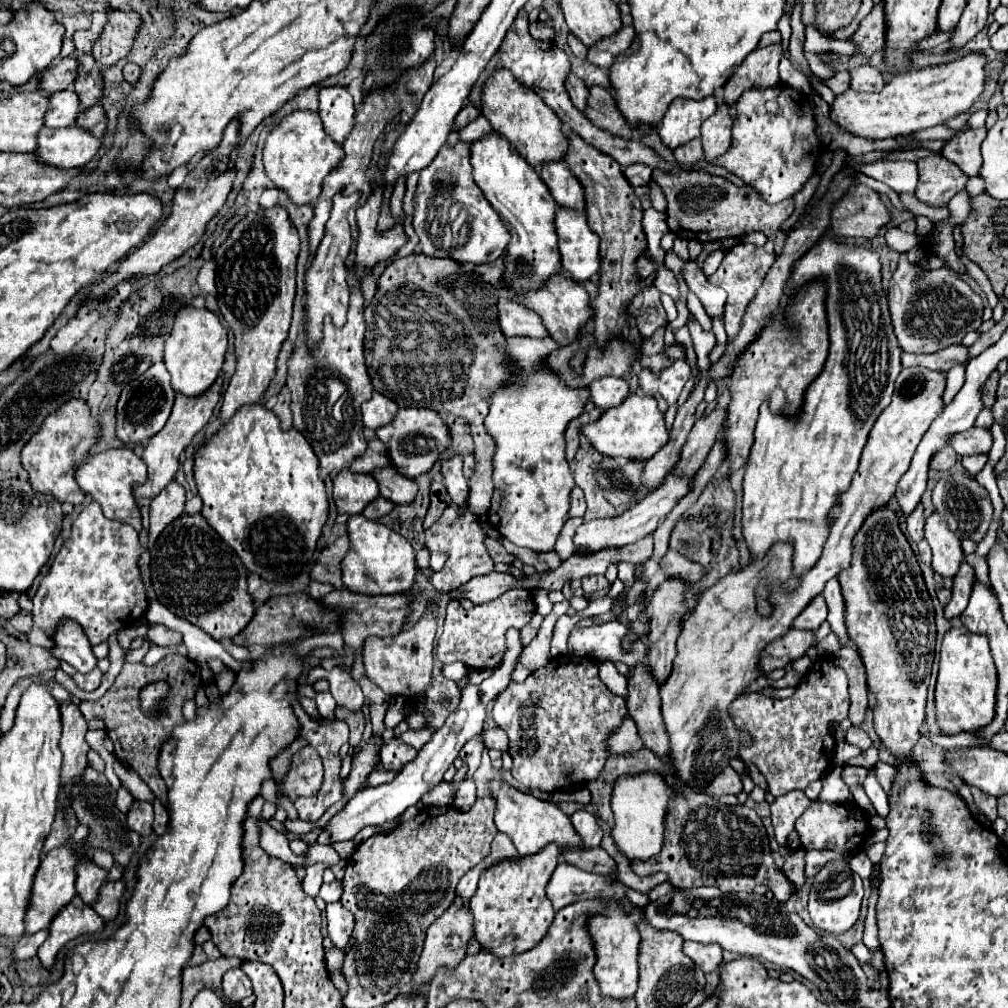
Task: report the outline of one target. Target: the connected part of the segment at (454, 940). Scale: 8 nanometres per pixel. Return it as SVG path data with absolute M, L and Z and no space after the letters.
M455 898L455 902L443 912L443 916L437 918L427 930L425 946L421 952L415 980L411 982L411 990L421 992L423 986L427 986L431 982L431 978L439 966L457 966L457 962L461 962L461 958L467 952L467 942L471 940L471 936L473 936L473 916L469 914L467 908L463 908L463 900Z

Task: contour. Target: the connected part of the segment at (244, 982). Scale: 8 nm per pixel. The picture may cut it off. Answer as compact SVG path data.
M233 968L229 972L223 974L223 994L231 1000L231 1002L237 1002L237 1000L243 1000L247 996L253 994L253 986L247 978L247 974L241 970L241 968Z

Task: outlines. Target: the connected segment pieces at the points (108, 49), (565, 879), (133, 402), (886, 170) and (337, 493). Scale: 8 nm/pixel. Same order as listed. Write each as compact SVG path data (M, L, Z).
M111 10L103 34L93 46L93 56L99 62L99 66L107 68L123 60L131 52L131 46L141 26L141 14L133 10Z
M561 862L555 868L555 872L547 884L547 896L553 902L555 912L577 900L591 900L597 896L629 896L631 902L635 902L637 906L643 906L643 908L651 902L651 898L647 894L629 890L627 886L623 886L619 882L613 886L603 876L583 872L581 868L575 868L565 862Z
M157 362L145 374L141 374L141 378L135 378L123 388L117 404L117 438L125 446L145 444L167 424L173 400L175 400L175 392L169 384L169 372L165 370L163 362Z
M873 160L857 164L857 170L885 182L889 188L893 188L897 194L907 192L913 194L917 186L917 166L915 162L901 162L901 160Z
M343 470L333 478L333 500L339 514L361 514L363 508L379 496L379 484L371 474Z

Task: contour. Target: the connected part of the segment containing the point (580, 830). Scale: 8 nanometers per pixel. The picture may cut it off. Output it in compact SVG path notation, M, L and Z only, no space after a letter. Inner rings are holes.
M577 810L573 816L571 816L571 822L573 822L573 828L577 830L577 834L581 836L583 844L593 848L593 846L599 846L601 844L601 838L603 838L603 828L599 826L597 822L597 816L589 810Z

